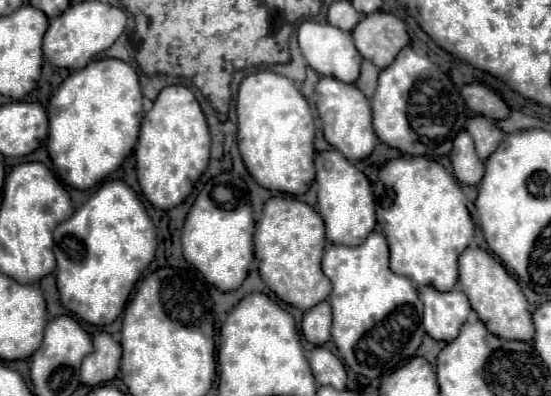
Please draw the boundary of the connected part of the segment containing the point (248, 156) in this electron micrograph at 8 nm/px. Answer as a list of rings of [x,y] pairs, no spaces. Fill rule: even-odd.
[[[259,71],[245,77],[237,95],[237,121],[239,151],[251,177],[265,189],[303,195],[315,179],[315,123],[307,99],[293,81],[273,71]]]

